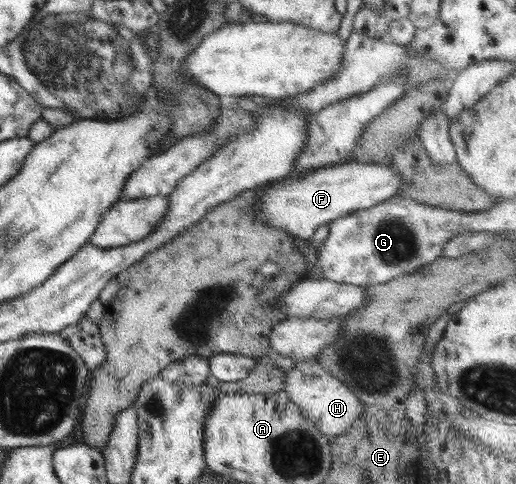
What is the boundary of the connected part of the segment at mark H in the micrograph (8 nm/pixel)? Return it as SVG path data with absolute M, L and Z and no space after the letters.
M314 360L296 363L292 369L285 370L282 390L286 390L290 400L298 404L298 409L302 410L302 416L307 418L310 425L318 427L322 434L331 438L346 433L364 413L364 402L342 380L326 372Z

